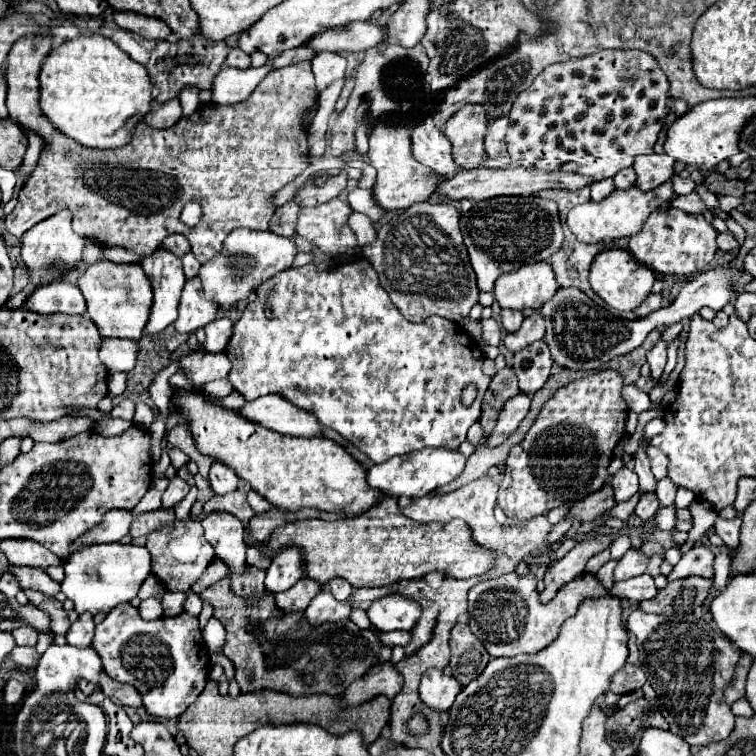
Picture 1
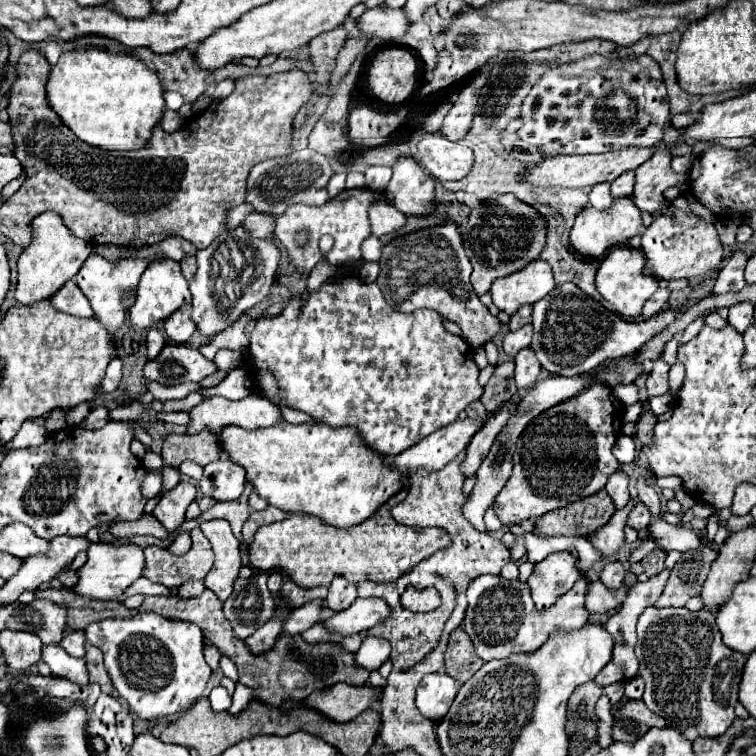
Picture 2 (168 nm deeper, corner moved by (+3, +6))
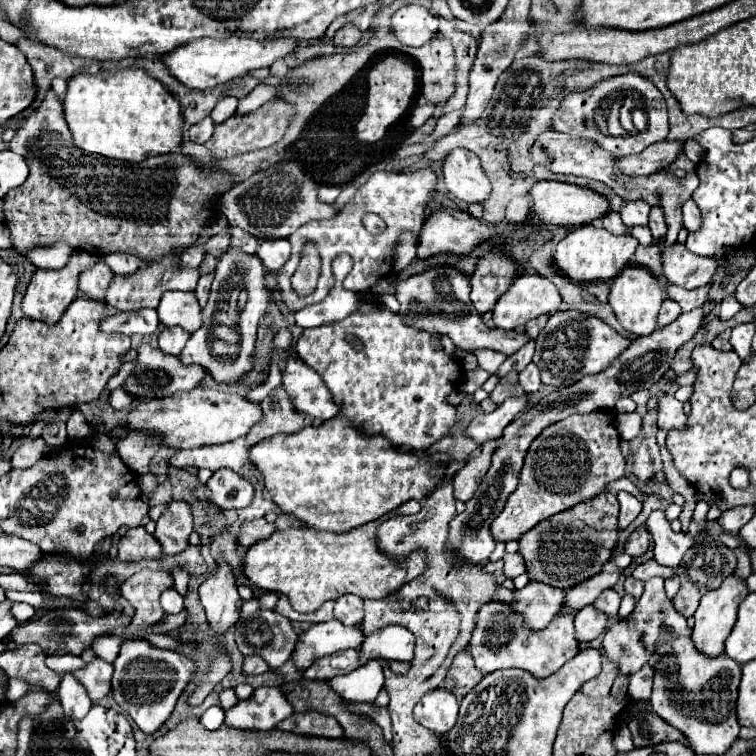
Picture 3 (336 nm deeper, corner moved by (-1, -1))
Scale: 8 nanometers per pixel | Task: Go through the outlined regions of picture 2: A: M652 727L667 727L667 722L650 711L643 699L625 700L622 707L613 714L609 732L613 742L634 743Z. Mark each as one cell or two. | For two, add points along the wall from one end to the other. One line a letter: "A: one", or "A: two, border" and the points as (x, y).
A: one

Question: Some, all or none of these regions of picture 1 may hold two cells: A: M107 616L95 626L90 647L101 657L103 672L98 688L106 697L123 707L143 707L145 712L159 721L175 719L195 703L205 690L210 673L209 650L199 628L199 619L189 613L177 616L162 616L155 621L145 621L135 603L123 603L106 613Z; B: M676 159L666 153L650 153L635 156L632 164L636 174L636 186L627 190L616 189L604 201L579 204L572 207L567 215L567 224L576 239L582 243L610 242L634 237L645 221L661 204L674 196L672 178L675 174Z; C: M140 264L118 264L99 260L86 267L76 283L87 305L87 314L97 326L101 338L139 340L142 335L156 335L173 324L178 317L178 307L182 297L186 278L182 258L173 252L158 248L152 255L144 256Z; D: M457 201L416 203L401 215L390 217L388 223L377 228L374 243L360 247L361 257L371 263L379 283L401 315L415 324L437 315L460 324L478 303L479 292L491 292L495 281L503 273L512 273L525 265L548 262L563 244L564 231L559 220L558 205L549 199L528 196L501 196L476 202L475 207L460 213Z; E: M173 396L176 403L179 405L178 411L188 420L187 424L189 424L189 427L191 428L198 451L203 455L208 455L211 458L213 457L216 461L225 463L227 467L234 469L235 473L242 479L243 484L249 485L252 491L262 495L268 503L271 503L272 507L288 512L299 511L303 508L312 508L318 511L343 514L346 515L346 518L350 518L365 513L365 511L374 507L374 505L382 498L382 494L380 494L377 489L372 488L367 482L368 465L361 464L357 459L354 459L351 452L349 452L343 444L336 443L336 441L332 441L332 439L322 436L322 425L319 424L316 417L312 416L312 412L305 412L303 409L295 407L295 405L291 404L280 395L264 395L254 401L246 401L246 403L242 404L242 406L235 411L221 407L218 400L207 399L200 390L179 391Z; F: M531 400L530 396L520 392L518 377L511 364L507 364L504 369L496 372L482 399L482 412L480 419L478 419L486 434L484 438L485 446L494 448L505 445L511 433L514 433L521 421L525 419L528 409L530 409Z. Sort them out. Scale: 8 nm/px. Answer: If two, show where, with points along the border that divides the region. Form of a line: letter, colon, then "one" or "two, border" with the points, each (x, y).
A: two, border (103, 672), (112, 679), (130, 684), (141, 696), (142, 705)
B: two, border (671, 180), (665, 180), (647, 191), (636, 186)
C: two, border (142, 265), (142, 270), (148, 278), (152, 289), (149, 316), (142, 328), (142, 334)
D: two, border (460, 213), (459, 225), (461, 234), (468, 261), (475, 275), (476, 287), (479, 291)
E: two, border (238, 410), (248, 420), (282, 434), (306, 437), (321, 436)
F: two, border (519, 391), (505, 402), (498, 412), (494, 426), (486, 434)

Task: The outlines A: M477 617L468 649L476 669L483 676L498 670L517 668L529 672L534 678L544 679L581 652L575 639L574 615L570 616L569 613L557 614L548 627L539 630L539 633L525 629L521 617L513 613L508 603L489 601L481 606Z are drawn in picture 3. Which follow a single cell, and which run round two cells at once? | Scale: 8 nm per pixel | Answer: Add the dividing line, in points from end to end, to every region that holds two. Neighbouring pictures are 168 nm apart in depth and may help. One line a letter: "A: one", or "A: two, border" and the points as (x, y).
A: one

